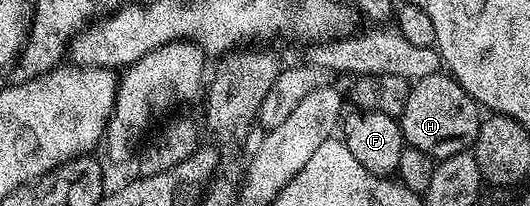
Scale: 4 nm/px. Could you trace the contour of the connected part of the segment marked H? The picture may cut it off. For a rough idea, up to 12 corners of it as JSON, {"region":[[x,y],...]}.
{"region":[[448,73],[416,80],[399,116],[434,161],[469,151],[482,108]]}

